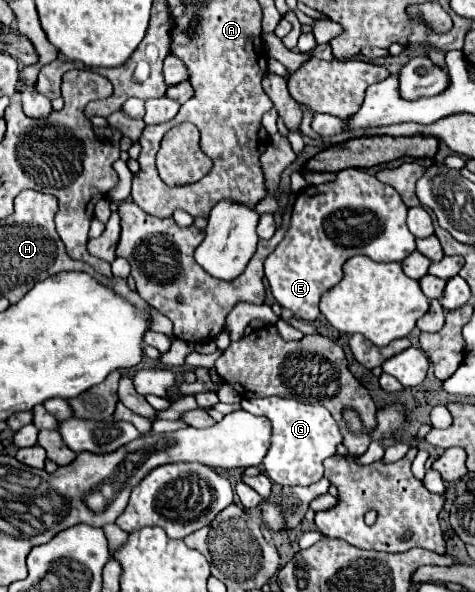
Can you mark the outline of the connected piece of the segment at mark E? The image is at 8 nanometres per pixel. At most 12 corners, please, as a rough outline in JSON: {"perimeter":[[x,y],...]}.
{"perimeter":[[347,168],[307,186],[265,260],[315,322],[343,264],[415,252],[395,188]]}

